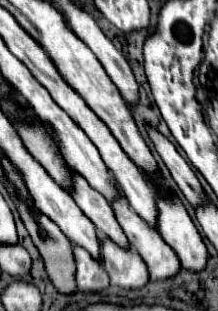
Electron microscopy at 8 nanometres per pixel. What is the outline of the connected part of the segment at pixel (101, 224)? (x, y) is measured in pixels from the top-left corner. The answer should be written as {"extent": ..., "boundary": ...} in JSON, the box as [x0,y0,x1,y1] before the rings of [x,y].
{"extent":[73,171,129,247],"boundary":[[[73,171],[73,179],[77,179],[77,189],[73,187],[73,199],[81,207],[81,211],[93,221],[97,233],[107,235],[121,247],[129,247],[127,237],[123,235],[119,223],[115,221],[109,201],[99,191],[89,187],[89,183],[85,183],[85,179],[81,179],[81,175],[77,175],[75,171]]]}

